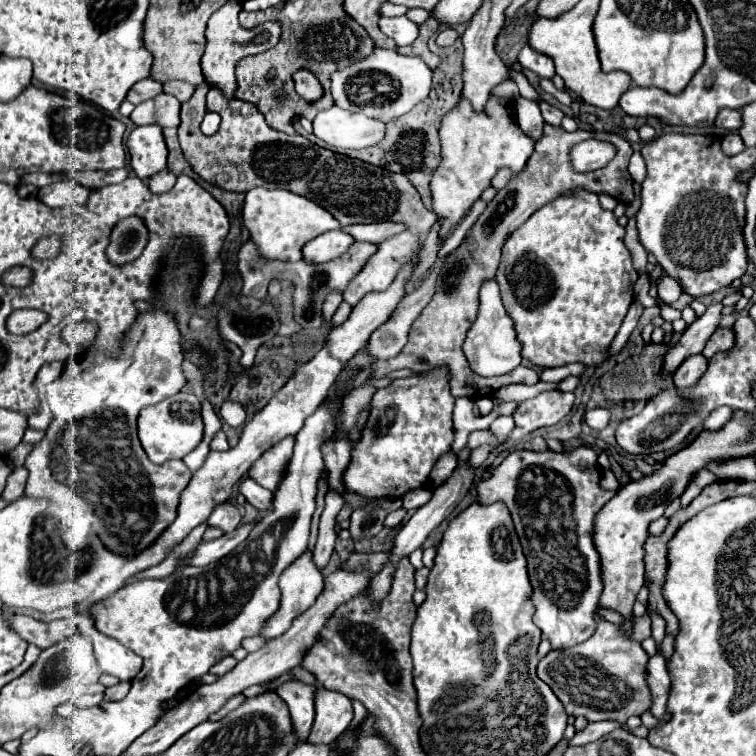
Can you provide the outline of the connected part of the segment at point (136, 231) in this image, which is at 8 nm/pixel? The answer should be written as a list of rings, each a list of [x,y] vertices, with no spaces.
[[[125,218],[113,228],[105,256],[115,266],[131,264],[135,258],[143,254],[147,242],[149,242],[149,230],[143,224],[143,218]]]

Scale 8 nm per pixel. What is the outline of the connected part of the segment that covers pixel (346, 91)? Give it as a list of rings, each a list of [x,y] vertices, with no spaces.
[[[375,48],[371,56],[331,74],[335,106],[347,112],[361,112],[375,120],[391,122],[421,102],[431,88],[431,68],[417,56],[401,56],[395,50]]]

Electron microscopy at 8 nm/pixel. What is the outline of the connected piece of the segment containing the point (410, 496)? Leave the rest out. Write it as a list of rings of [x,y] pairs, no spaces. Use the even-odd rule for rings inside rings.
[[[423,486],[423,488],[417,488],[417,490],[411,490],[411,492],[407,492],[401,500],[403,500],[403,508],[407,508],[407,510],[417,510],[417,508],[421,508],[423,504],[427,504],[429,500],[431,500],[431,490],[427,488],[427,486]]]

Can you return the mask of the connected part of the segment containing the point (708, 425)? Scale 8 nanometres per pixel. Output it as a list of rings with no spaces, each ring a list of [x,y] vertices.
[[[727,406],[715,409],[704,421],[703,430],[709,432],[721,429],[731,418],[733,412]]]

